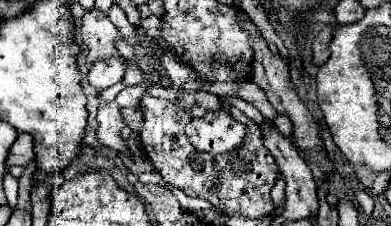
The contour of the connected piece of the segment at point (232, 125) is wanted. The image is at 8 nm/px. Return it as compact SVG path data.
M218 98L220 108L214 112L206 112L202 118L192 118L186 126L186 136L194 144L194 148L210 154L224 154L234 150L246 136L246 124L230 118L226 106L230 102L226 98Z

